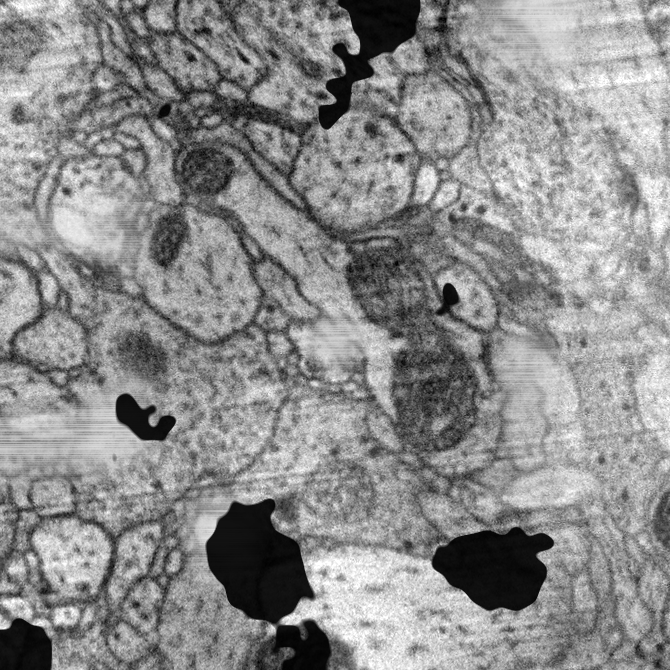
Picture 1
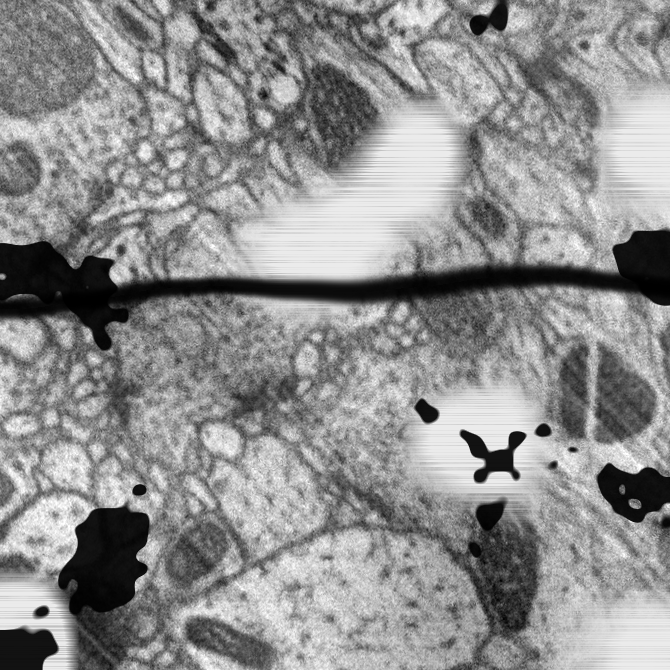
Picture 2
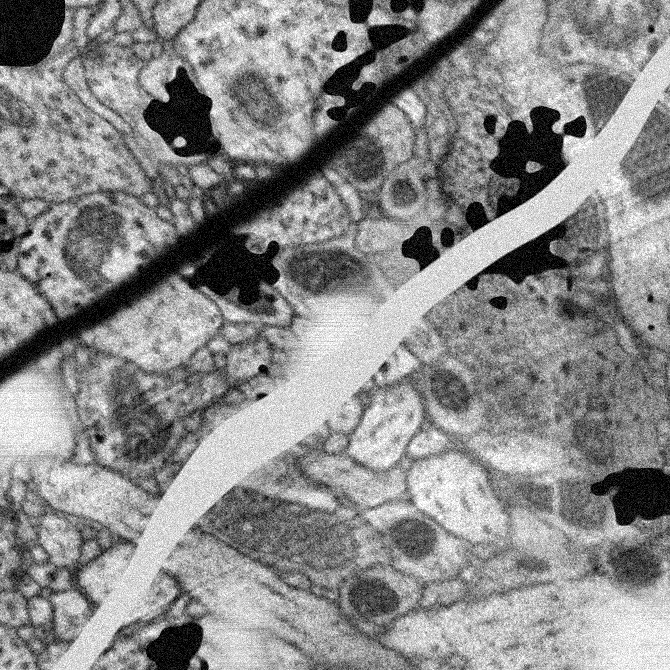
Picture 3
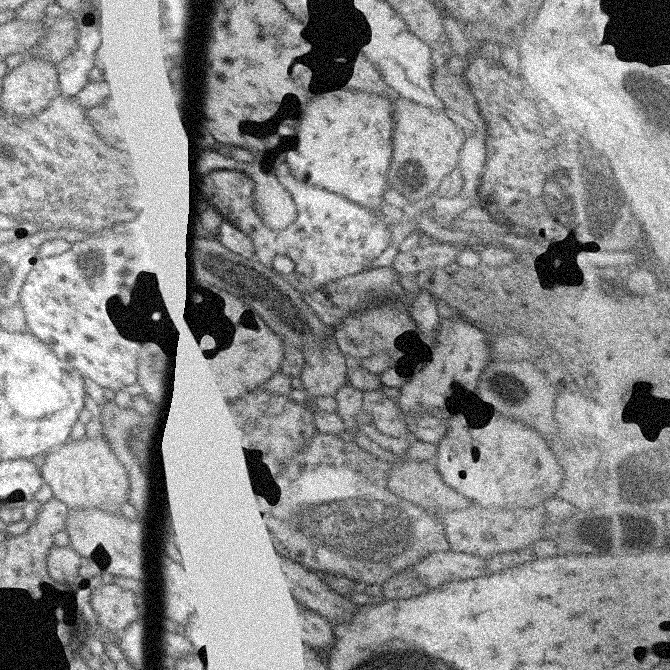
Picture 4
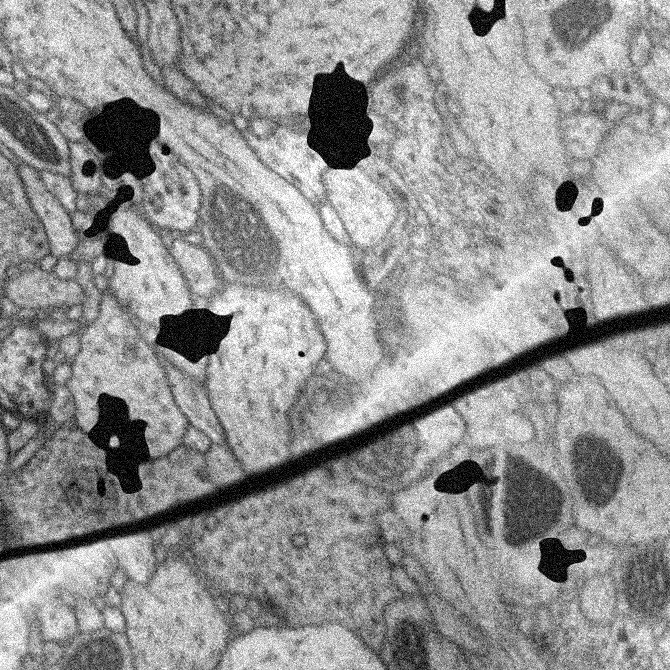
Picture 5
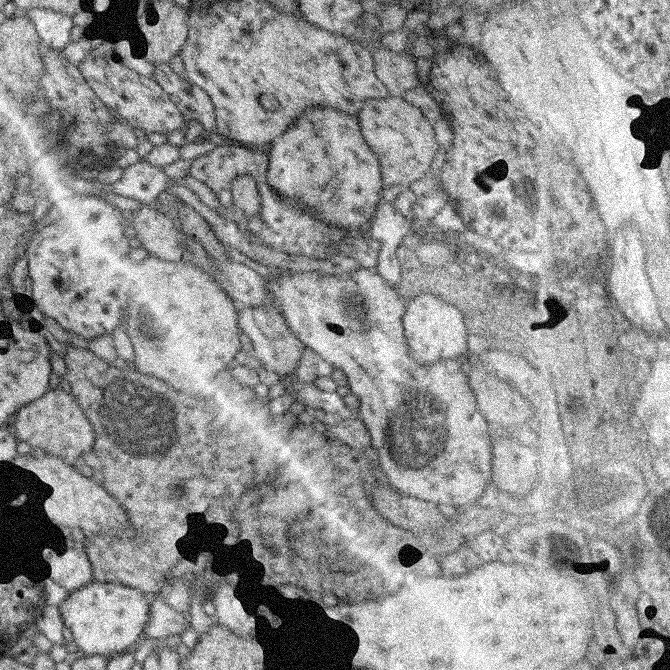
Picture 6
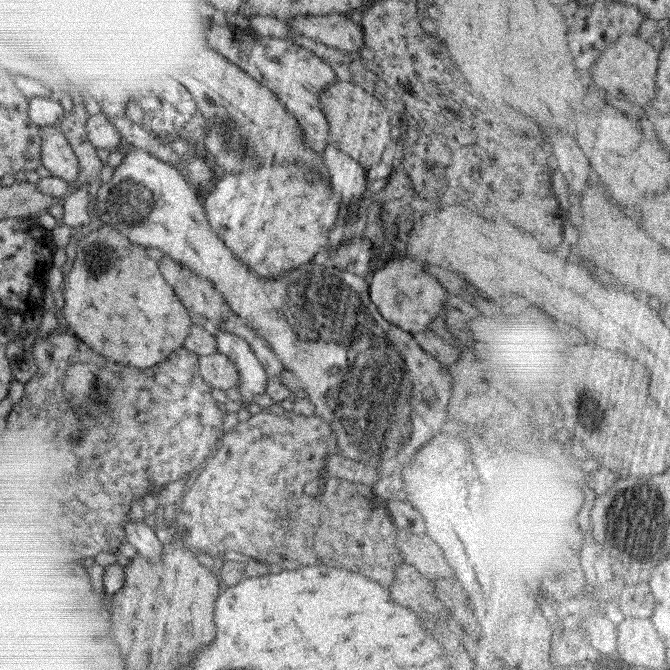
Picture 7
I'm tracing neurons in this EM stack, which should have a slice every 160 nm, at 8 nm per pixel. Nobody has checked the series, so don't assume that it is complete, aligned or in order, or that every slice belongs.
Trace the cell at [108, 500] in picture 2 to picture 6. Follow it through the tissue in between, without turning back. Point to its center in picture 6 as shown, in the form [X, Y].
[163, 622]

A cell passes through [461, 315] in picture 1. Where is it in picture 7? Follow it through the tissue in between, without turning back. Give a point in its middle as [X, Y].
[402, 293]

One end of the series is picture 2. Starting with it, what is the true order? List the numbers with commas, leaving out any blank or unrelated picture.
2, 5, 7, 1, 6, 4, 3

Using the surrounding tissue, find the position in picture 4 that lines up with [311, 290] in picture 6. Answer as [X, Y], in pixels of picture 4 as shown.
[341, 295]

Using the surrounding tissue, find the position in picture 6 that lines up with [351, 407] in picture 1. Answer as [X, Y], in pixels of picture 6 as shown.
[336, 432]

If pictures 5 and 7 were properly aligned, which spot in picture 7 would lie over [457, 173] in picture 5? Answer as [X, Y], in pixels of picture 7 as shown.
[452, 78]

